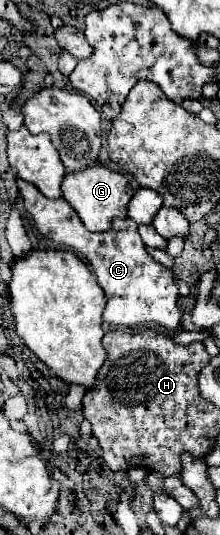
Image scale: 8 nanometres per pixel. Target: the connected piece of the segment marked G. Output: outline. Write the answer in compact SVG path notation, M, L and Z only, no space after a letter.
M96 163L88 169L80 169L80 173L66 173L62 181L62 195L90 231L106 231L114 217L126 217L126 207L134 195L134 189L122 173Z

